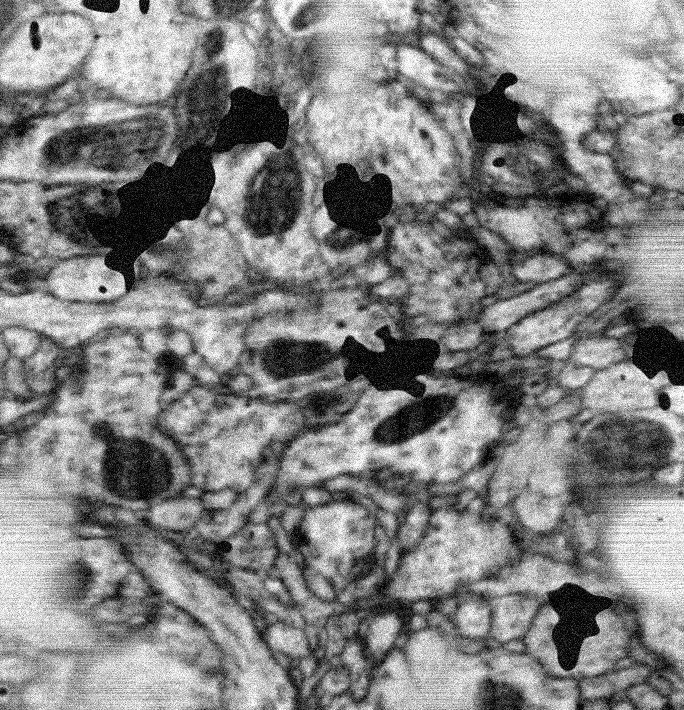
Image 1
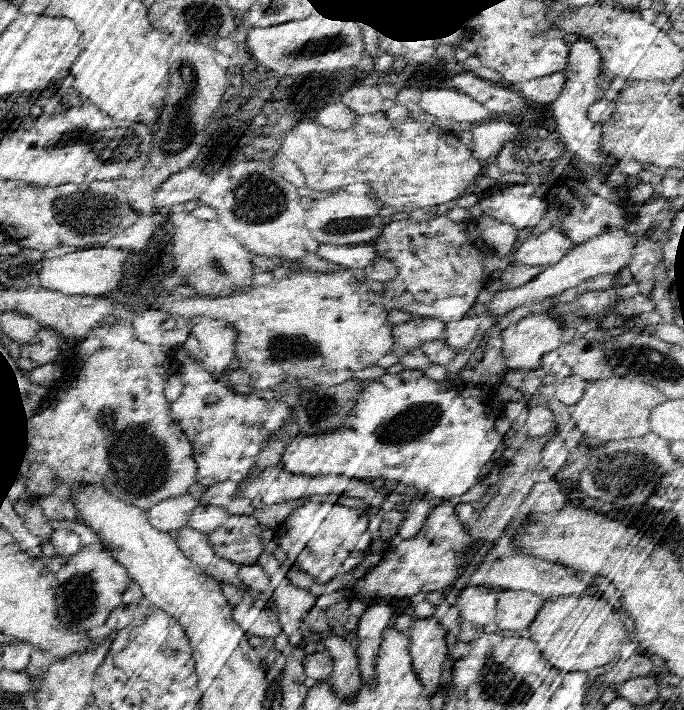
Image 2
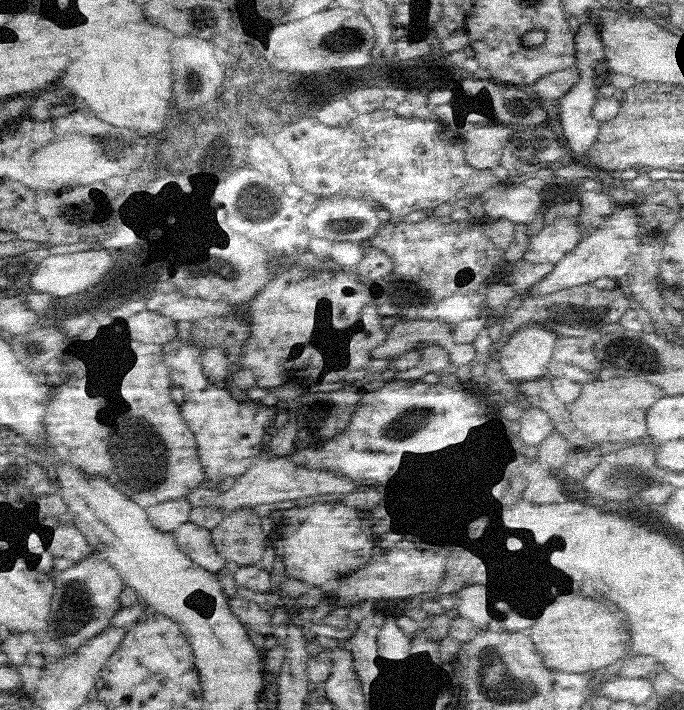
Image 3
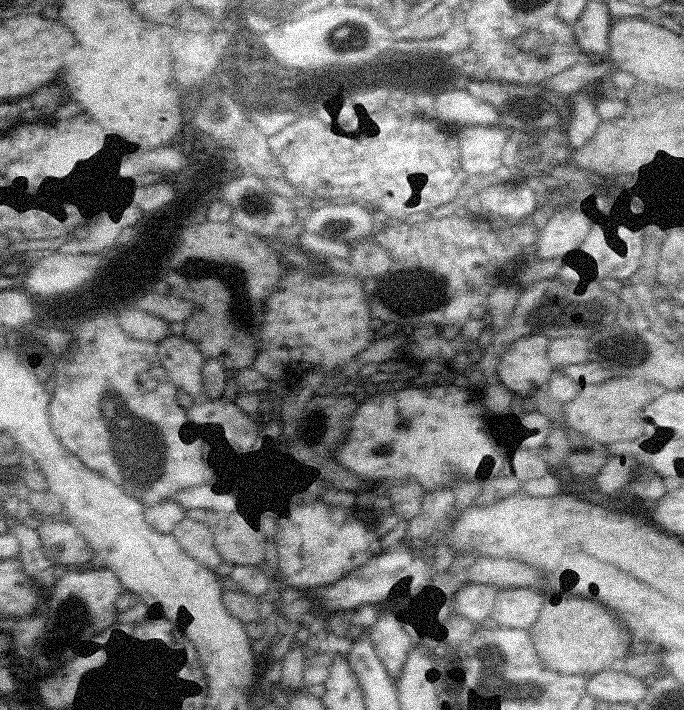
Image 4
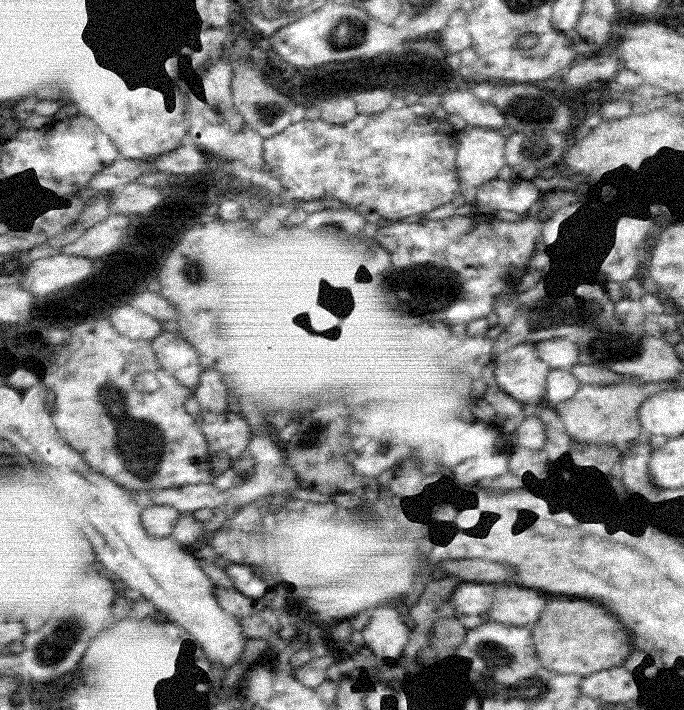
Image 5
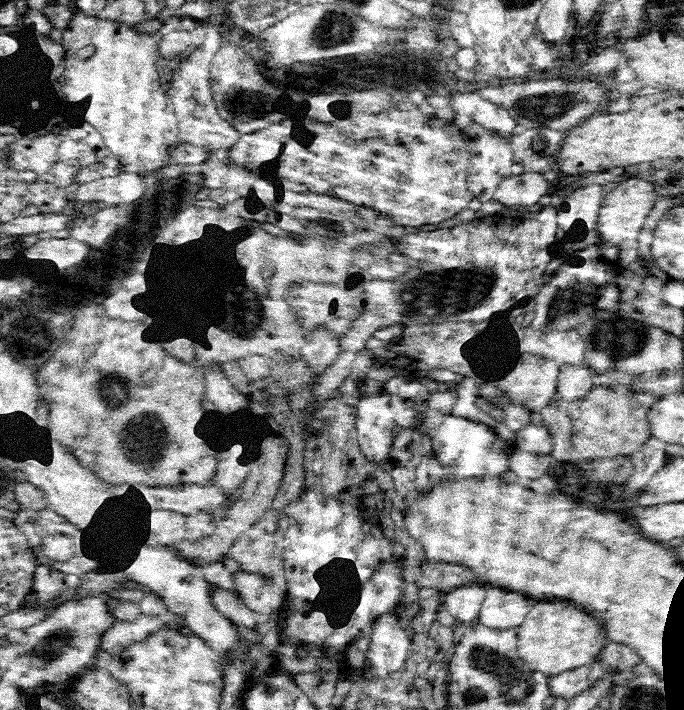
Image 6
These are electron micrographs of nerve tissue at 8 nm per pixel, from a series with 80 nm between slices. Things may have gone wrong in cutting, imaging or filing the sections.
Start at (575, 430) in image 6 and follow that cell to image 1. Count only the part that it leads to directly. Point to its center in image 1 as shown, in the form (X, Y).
(628, 386)

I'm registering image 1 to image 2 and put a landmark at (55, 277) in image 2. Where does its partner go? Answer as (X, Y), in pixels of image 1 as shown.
(53, 284)

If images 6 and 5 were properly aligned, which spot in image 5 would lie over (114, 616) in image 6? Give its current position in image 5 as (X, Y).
(109, 619)

